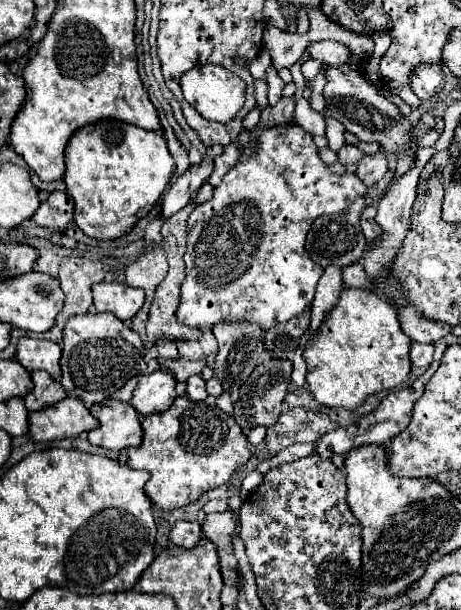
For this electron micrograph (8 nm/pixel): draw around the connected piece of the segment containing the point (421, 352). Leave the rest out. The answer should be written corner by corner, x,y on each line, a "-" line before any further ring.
412,343
410,361
412,361
412,365
416,365
416,367
430,367
430,363
432,363
432,353
434,353
434,345

